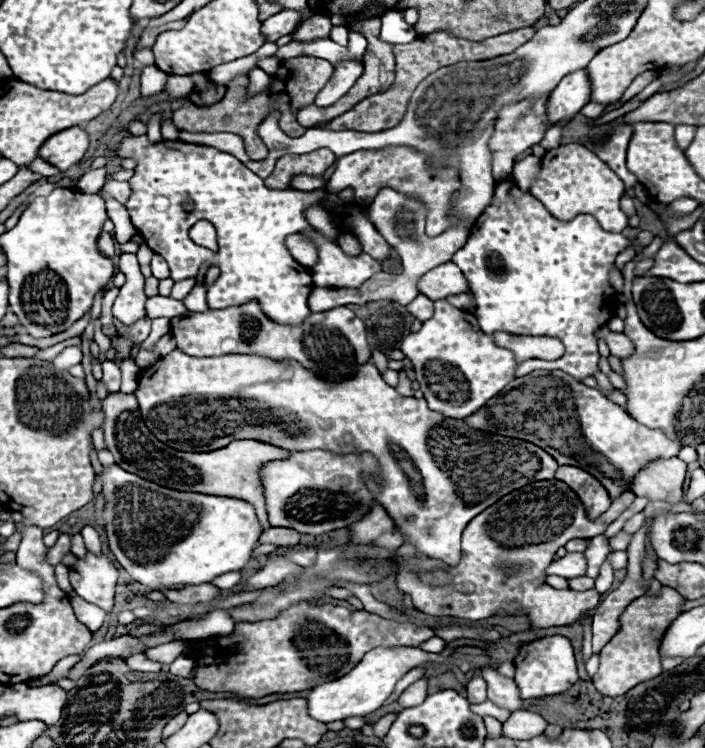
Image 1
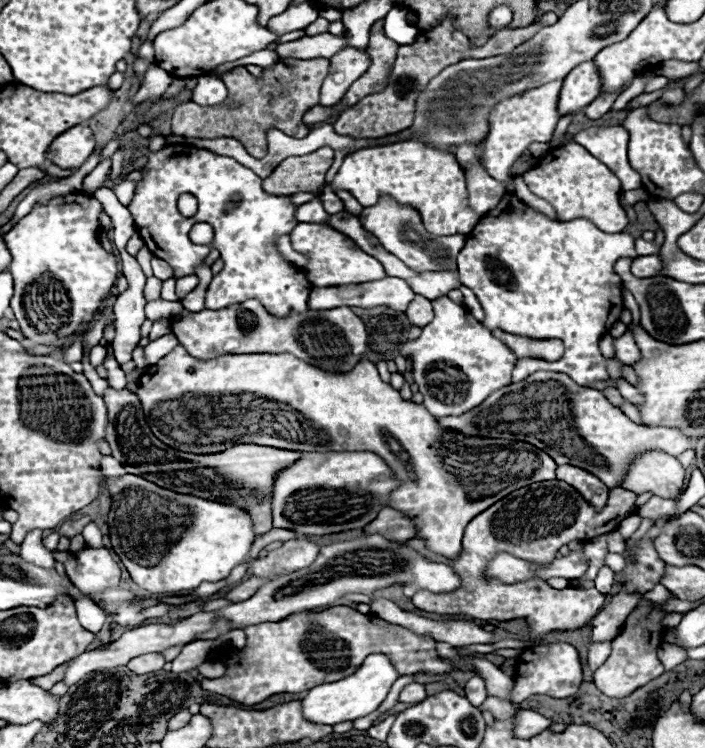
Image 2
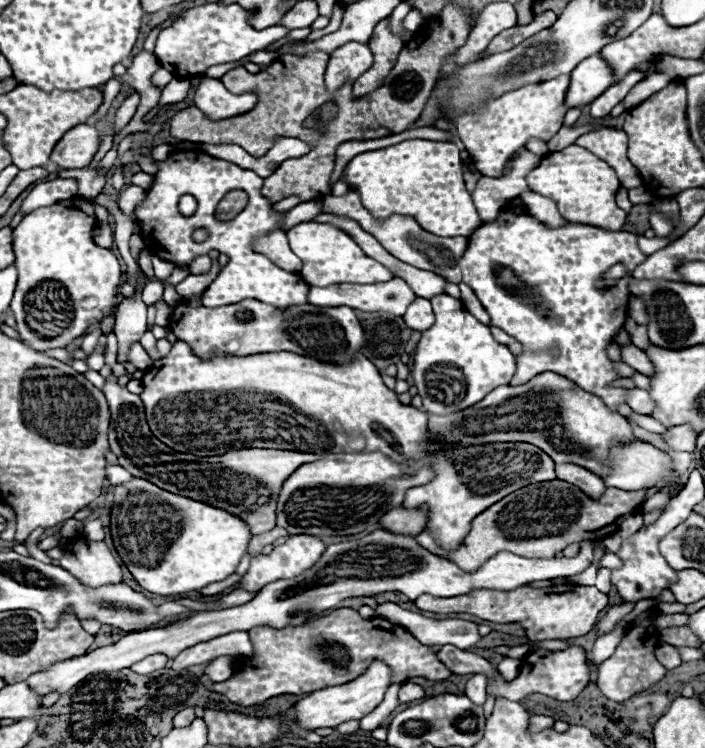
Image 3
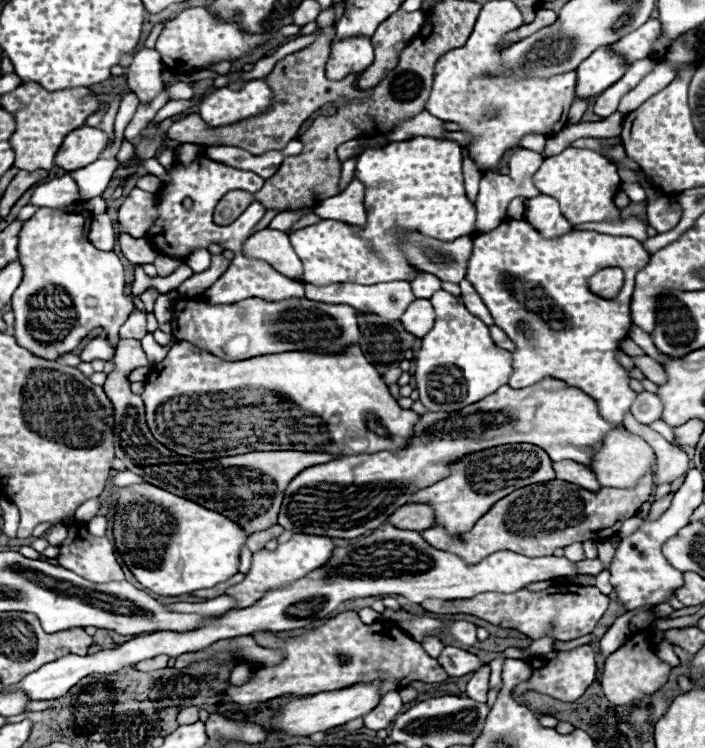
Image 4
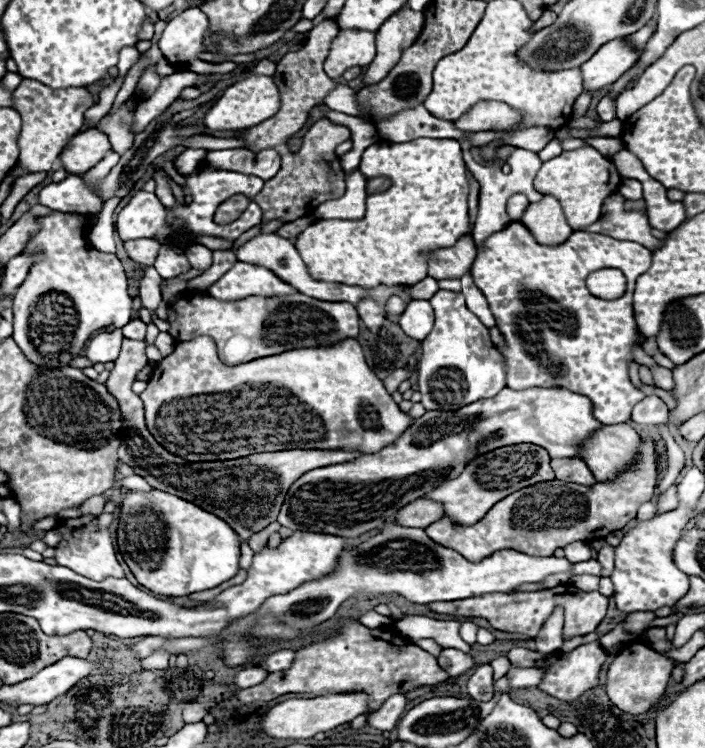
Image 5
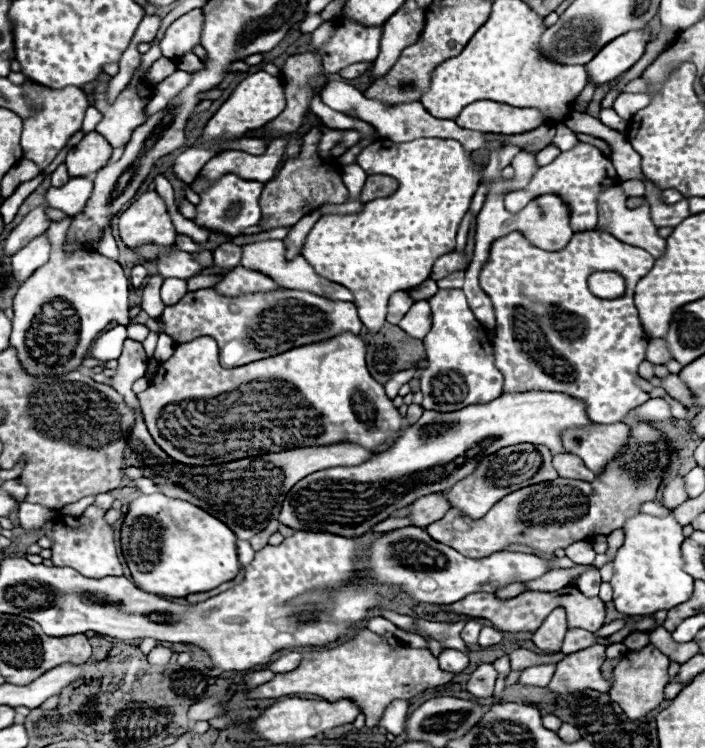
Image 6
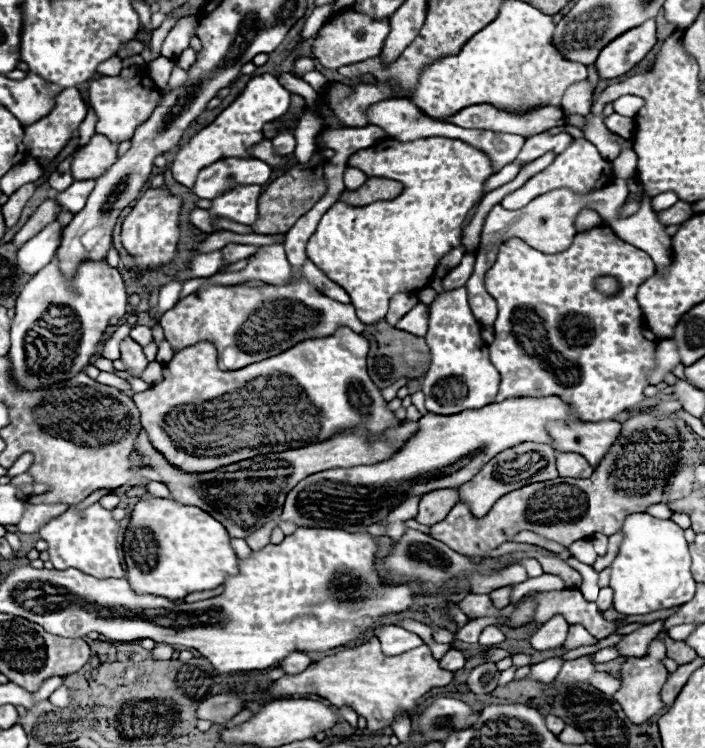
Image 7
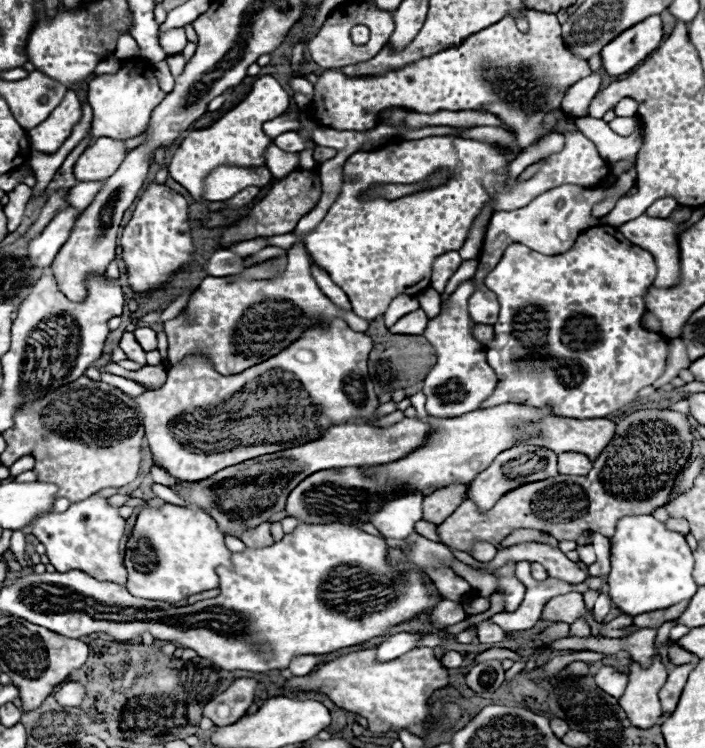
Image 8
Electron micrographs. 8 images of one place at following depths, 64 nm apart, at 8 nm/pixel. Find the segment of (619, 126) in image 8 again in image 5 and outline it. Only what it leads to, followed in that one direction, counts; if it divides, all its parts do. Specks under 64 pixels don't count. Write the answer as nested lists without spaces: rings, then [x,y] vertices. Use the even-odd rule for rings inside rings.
[[[606,94],[600,102],[598,102],[598,108],[596,108],[598,116],[602,118],[602,122],[608,122],[616,116],[616,96],[610,96]]]

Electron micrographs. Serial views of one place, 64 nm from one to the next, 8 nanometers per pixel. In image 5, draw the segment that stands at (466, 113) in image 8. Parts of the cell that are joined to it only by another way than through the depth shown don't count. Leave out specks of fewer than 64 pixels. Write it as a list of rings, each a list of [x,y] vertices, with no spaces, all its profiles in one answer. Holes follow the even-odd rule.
[[[478,102],[468,114],[457,120],[456,126],[464,132],[480,130],[508,130],[520,120],[520,113],[514,112],[502,102]]]

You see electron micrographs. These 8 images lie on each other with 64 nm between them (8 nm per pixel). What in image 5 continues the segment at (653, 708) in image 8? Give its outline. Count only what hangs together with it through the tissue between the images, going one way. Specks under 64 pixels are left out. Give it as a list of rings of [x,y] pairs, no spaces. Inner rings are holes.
[[[636,640],[630,646],[624,646],[614,656],[612,664],[608,666],[606,684],[604,684],[606,694],[624,712],[630,712],[630,714],[648,712],[654,706],[654,702],[664,694],[672,668],[674,668],[674,664],[668,658],[662,658],[662,654],[652,650],[646,642]]]

